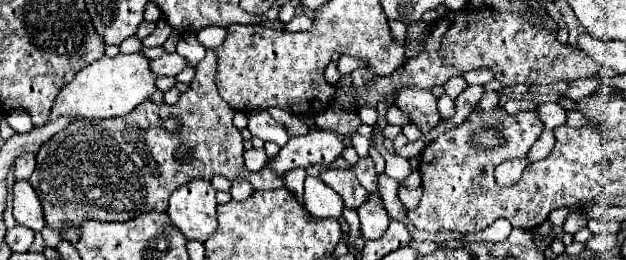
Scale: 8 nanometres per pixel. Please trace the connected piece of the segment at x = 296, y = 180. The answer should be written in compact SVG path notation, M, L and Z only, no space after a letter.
M295 168L295 170L291 170L287 176L285 176L285 186L293 192L293 194L303 194L303 180L305 180L305 170L301 170L301 168Z

